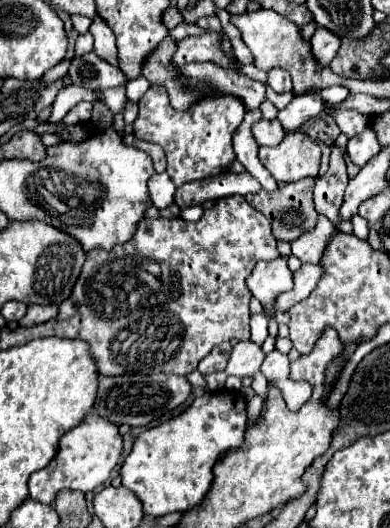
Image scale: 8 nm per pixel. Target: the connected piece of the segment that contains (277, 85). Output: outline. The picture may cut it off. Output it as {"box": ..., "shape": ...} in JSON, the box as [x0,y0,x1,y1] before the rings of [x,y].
{"box":[268,69,292,93],"shape":[[[272,69],[268,73],[268,85],[276,91],[276,93],[284,93],[284,91],[292,91],[292,81],[290,81],[290,73],[284,69]]]}

